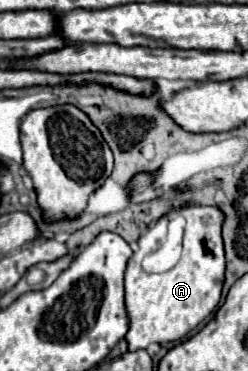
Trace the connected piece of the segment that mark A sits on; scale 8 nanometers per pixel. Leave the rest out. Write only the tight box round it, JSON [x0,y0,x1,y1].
[124,206,224,350]

